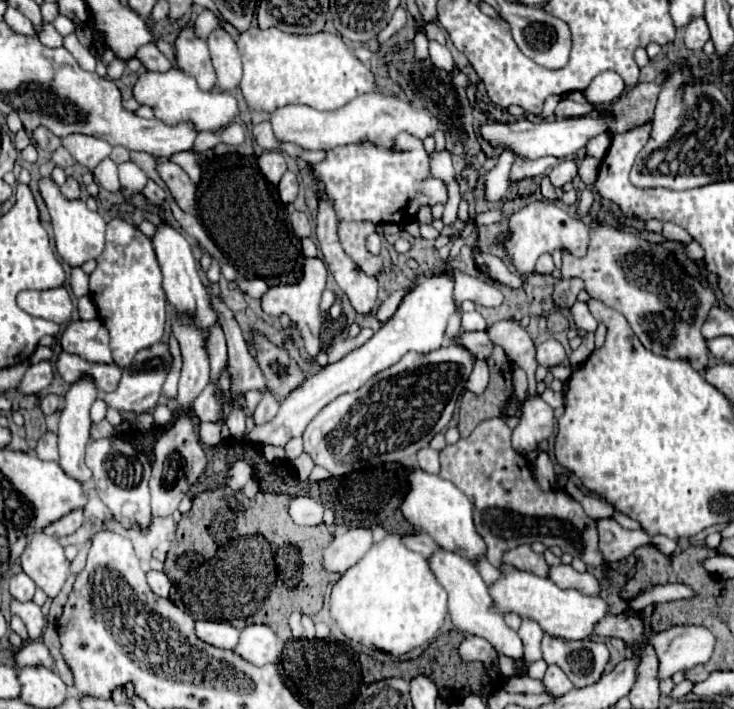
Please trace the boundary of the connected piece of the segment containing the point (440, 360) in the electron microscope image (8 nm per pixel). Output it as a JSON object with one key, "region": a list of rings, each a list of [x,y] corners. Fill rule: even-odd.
{"region":[[[446,344],[428,354],[408,352],[396,364],[372,376],[360,390],[338,396],[326,404],[304,430],[304,452],[314,460],[314,464],[326,468],[334,476],[348,474],[356,468],[366,468],[368,464],[404,464],[406,460],[412,460],[418,450],[428,446],[428,442],[448,426],[456,398],[464,390],[472,372],[472,360],[474,354],[470,350],[454,344]]]}

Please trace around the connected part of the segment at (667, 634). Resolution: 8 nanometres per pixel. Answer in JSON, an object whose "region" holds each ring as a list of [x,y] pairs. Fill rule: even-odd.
{"region":[[[672,626],[670,630],[650,634],[648,642],[654,646],[658,656],[658,678],[670,678],[674,672],[684,672],[710,660],[714,650],[714,636],[704,626]]]}

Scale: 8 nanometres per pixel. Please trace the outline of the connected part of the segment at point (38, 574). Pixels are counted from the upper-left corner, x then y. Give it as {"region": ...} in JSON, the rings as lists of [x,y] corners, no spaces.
{"region":[[[36,532],[20,558],[22,570],[42,588],[48,598],[56,598],[70,576],[70,562],[64,556],[64,548],[56,538]]]}

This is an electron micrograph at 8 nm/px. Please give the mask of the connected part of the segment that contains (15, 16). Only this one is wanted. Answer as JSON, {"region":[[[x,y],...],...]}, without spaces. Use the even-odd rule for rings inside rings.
{"region":[[[8,8],[4,14],[4,22],[18,34],[26,34],[26,36],[36,36],[34,24],[20,12],[16,12],[14,8]]]}

